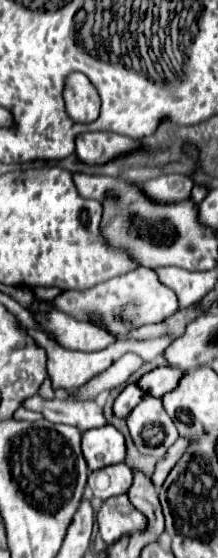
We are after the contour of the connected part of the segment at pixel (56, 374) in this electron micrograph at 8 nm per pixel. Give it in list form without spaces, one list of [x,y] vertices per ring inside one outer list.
[[[31,330],[31,336],[37,338],[37,342],[41,346],[45,346],[47,350],[47,356],[49,356],[49,364],[47,364],[47,370],[49,370],[49,378],[51,378],[51,384],[53,384],[53,390],[73,390],[73,388],[79,388],[81,384],[85,384],[87,380],[91,380],[97,372],[103,372],[105,368],[109,368],[115,360],[119,360],[123,354],[127,352],[133,352],[133,354],[139,354],[145,362],[157,358],[159,354],[165,352],[165,348],[171,344],[169,338],[155,338],[155,340],[149,340],[149,342],[137,342],[137,340],[117,340],[115,344],[111,344],[109,348],[101,350],[101,352],[75,352],[75,350],[67,350],[55,342],[51,342],[43,332],[35,332]]]

